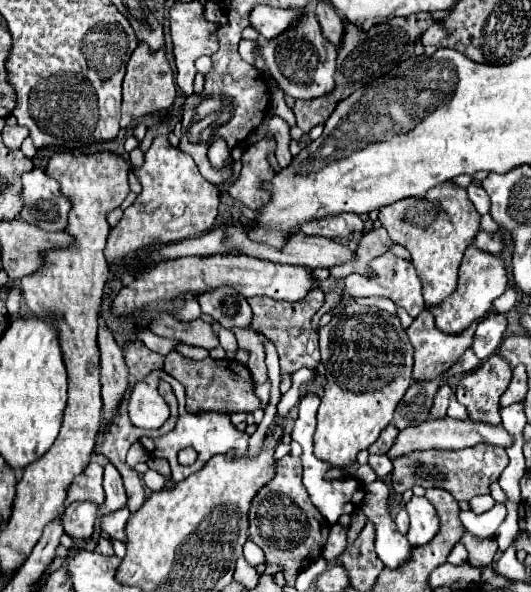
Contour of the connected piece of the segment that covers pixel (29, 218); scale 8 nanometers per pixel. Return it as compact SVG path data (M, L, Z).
M41 168L21 174L21 182L23 208L19 218L47 232L63 230L69 212L69 200L61 196L57 182L53 182L53 178L49 178Z

